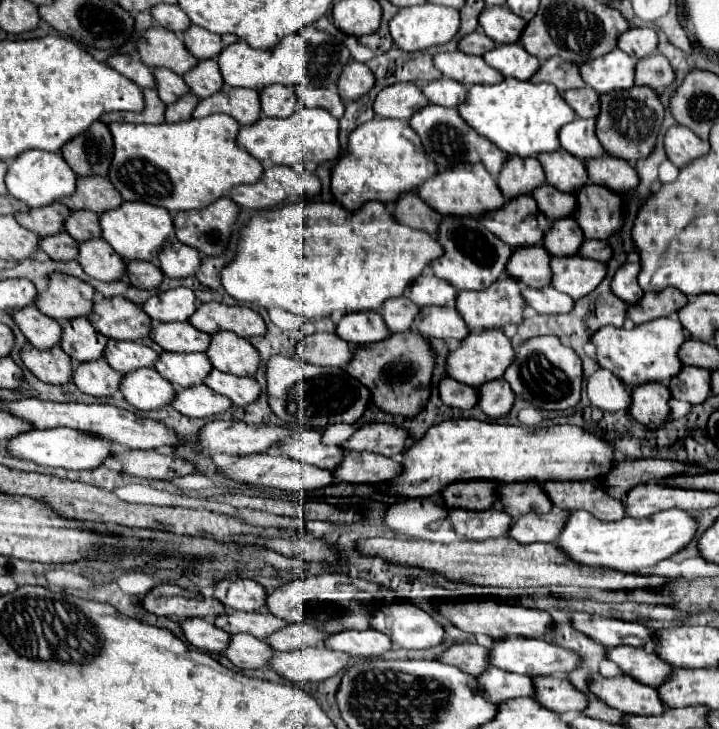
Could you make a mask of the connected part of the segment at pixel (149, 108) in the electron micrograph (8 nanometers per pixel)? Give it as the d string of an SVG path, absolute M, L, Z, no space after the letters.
M144 89L146 97L146 107L142 113L110 113L102 115L102 123L114 123L114 121L126 121L126 123L150 123L150 125L160 125L164 123L164 111L166 105L158 97L156 89Z

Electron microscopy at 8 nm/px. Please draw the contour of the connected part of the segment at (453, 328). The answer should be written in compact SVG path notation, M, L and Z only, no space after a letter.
M422 307L422 315L418 315L414 327L426 335L426 339L440 337L462 341L470 335L470 329L456 307Z

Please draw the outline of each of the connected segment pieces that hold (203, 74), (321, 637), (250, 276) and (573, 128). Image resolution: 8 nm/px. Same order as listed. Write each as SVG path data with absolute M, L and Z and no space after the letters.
M216 59L198 61L198 65L184 75L184 81L192 89L192 93L196 93L202 99L216 95L224 87L224 79L220 75Z
M292 623L288 625L286 629L270 635L266 639L266 643L270 643L270 647L274 651L296 651L300 647L318 647L318 645L324 645L324 641L330 637L330 633L326 631L318 631L306 623L298 625L298 623Z
M296 201L296 203L290 203L290 205L284 205L276 211L266 211L266 213L260 213L256 217L252 217L252 221L244 227L242 231L242 237L240 237L240 247L238 247L238 253L236 253L236 259L226 265L222 269L222 285L226 289L226 293L230 293L234 299L238 301L244 301L244 303L254 303L258 307L280 307L284 311L290 311L290 313L296 313L304 319L322 319L322 317L330 317L332 313L342 313L342 315L348 315L348 313L362 313L362 311L380 311L380 307L384 305L386 299L392 299L392 297L402 297L406 287L410 287L420 275L426 273L426 269L432 267L432 263L436 259L440 259L444 255L444 247L436 241L434 235L426 235L424 231L418 231L418 229L412 229L412 227L406 227L402 223L396 221L394 213L384 205L384 203L378 203L378 201L370 201L362 207L362 211L358 213L350 213L346 211L344 207L340 207L338 203L322 203L322 201Z
M574 119L574 123L568 123L566 127L562 127L562 131L558 131L562 149L566 149L578 159L594 159L604 155L604 149L594 129L596 129L594 119Z

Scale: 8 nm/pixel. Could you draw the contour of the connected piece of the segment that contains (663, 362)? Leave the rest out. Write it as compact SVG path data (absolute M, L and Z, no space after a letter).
M658 319L654 323L644 323L642 327L602 327L594 337L592 343L598 347L598 365L612 371L618 379L626 385L636 387L648 381L658 381L668 385L674 375L678 375L682 363L678 359L680 347L686 343L688 335L680 321L672 319Z

